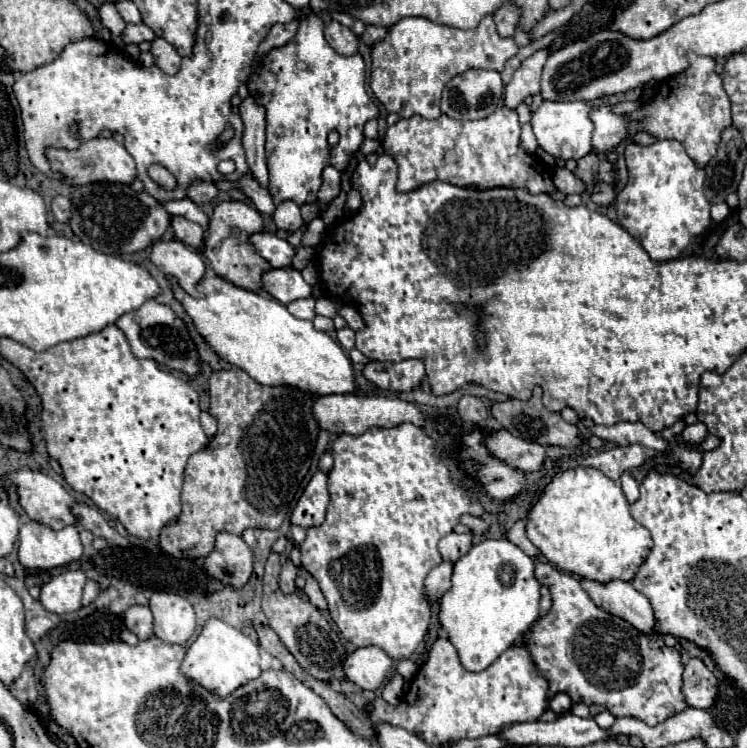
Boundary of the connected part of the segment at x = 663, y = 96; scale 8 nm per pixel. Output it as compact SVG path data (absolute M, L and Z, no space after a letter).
M689 56L689 68L663 80L657 88L657 94L641 110L627 118L629 134L647 130L659 140L679 140L697 166L705 166L717 152L721 130L731 124L731 102L723 90L719 74L715 72L715 60L707 56Z

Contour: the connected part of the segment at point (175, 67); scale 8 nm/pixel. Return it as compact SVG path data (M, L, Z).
M155 38L151 44L151 54L155 58L155 64L167 72L167 74L177 74L181 68L181 56L177 54L177 50L165 42L163 38Z

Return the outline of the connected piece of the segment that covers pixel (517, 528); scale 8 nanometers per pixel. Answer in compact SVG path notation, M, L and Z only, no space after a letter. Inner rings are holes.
M519 520L515 522L515 526L507 532L507 540L517 544L525 554L529 556L539 556L539 550L529 542L529 538L525 536L525 520Z

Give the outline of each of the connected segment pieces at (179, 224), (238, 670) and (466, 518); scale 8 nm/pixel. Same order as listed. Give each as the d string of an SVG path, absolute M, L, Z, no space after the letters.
M173 216L171 226L175 228L175 234L177 234L177 238L179 238L183 244L187 244L187 246L191 246L191 248L199 248L199 246L203 244L203 234L205 234L205 230L203 230L197 222L189 222L189 220L183 218L183 216Z
M209 618L195 642L189 646L181 672L217 696L229 696L239 686L261 676L259 646L231 624L219 618Z
M463 515L459 522L468 526L476 535L486 535L489 532L489 526L481 519L471 515Z

